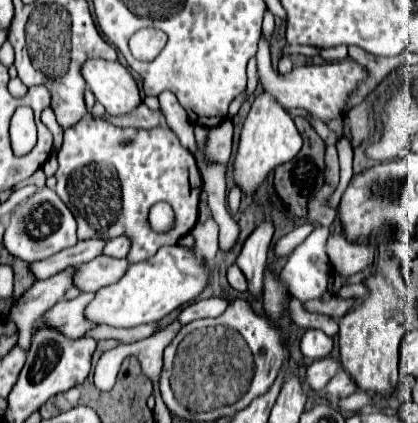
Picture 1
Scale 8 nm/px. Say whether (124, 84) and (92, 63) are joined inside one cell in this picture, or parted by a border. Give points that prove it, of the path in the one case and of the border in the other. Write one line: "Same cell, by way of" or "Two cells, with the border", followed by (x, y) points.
Same cell, by way of (107, 75)

